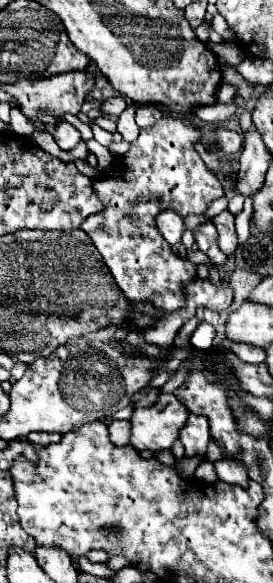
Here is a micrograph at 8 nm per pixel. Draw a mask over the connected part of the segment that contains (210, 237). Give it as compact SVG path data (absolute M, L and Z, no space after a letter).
M207 223L207 225L199 227L193 235L195 235L195 243L197 243L199 251L203 251L213 265L219 267L227 261L227 255L221 253L221 249L217 245L217 231L213 229L213 223Z

